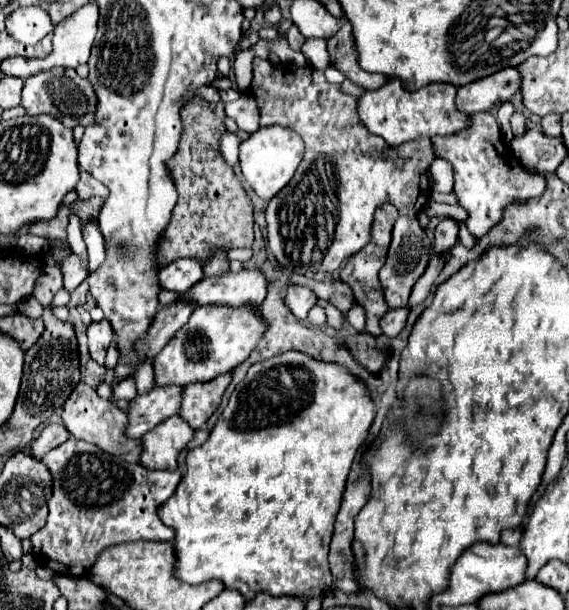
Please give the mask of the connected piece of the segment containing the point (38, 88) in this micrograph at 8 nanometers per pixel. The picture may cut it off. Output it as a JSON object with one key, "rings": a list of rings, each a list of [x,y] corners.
{"rings":[[[55,67],[49,71],[41,71],[33,77],[25,79],[23,87],[23,107],[27,109],[29,115],[53,115],[59,119],[65,127],[73,129],[77,125],[87,127],[95,123],[95,109],[97,109],[97,95],[87,79],[81,79],[75,69],[65,69],[65,67]]]}

